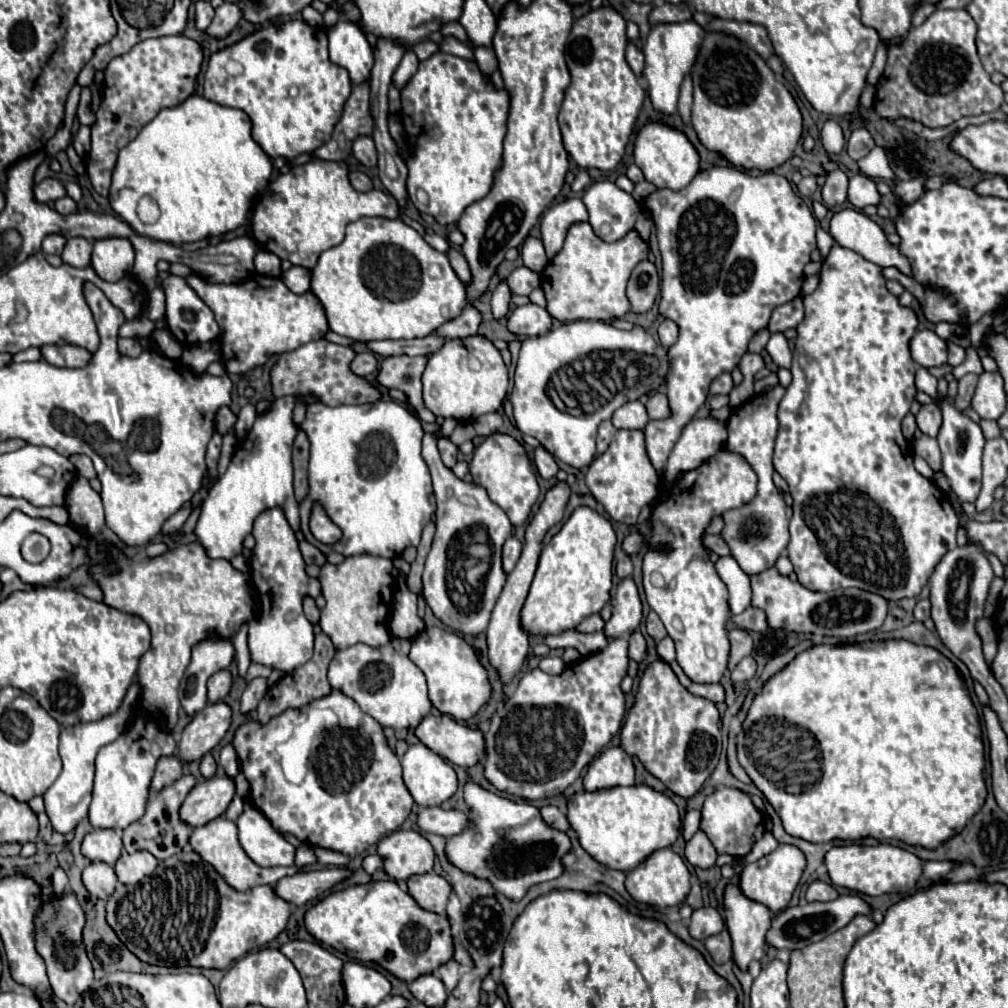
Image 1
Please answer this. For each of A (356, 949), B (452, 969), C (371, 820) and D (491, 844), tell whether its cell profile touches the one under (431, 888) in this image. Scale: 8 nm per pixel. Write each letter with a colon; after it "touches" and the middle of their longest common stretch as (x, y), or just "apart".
A: touches (420, 905)
B: apart
C: apart
D: apart

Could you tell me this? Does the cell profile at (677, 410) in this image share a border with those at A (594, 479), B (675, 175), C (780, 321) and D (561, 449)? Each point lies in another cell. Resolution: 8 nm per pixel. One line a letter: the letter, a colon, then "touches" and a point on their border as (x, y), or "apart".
A: touches (648, 454)
B: touches (681, 187)
C: touches (780, 305)
D: touches (668, 368)

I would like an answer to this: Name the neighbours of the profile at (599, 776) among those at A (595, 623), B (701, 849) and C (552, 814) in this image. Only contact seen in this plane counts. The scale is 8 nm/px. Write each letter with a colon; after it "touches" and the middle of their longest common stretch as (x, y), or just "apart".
A: apart
B: apart
C: apart

